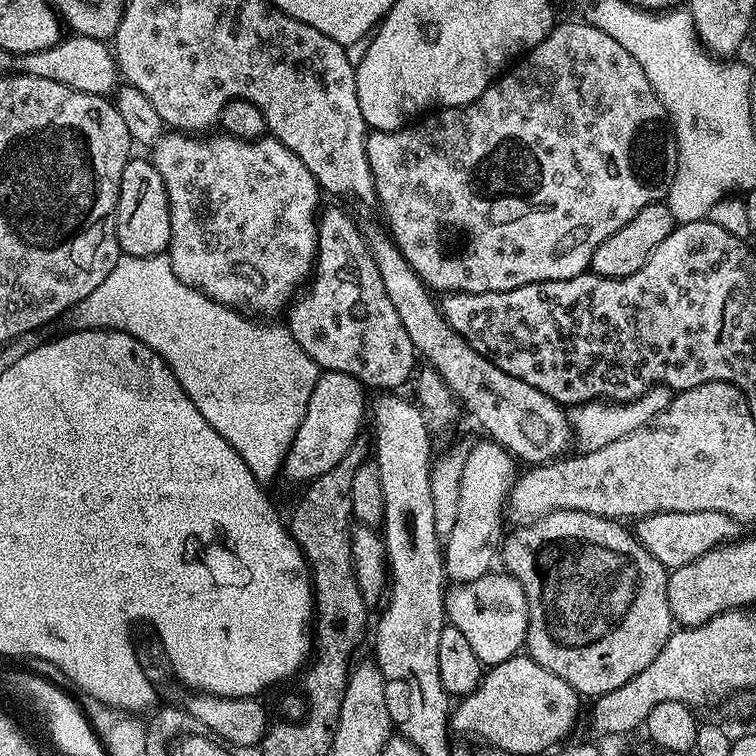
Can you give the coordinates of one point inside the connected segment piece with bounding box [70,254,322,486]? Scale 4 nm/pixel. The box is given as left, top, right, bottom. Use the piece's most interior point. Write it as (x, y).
(252, 383)

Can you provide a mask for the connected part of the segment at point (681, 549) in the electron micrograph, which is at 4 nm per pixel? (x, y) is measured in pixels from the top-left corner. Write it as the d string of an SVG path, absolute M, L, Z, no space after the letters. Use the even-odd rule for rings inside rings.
M690 510L689 512L650 512L635 521L636 541L650 553L666 569L681 568L686 562L694 562L702 554L709 552L721 544L731 544L742 535L741 521L730 518L726 514L718 514L718 510Z

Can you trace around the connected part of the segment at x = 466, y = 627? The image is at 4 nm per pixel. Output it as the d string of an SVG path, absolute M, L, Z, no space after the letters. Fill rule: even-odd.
M496 570L465 584L452 584L444 593L447 623L457 627L481 665L506 662L525 647L528 639L528 603L515 578Z

